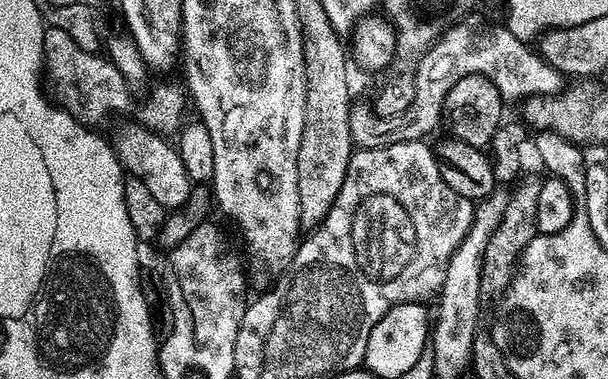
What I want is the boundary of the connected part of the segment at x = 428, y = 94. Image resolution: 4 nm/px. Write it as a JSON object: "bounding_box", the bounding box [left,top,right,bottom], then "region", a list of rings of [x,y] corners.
{"bounding_box":[350,17,565,147],"region":[[[469,17],[461,23],[454,23],[450,30],[418,60],[417,67],[420,68],[417,69],[416,75],[414,74],[416,96],[406,109],[402,109],[402,113],[381,117],[369,107],[369,104],[367,107],[360,101],[353,102],[350,109],[350,133],[353,144],[360,147],[385,147],[388,143],[405,143],[411,139],[423,140],[428,137],[424,135],[430,134],[439,123],[442,123],[446,93],[450,93],[454,81],[458,81],[464,75],[486,76],[490,81],[494,81],[498,93],[506,101],[512,101],[512,99],[527,101],[533,99],[535,95],[554,95],[565,86],[565,76],[561,75],[558,69],[550,66],[533,48],[531,51],[528,48],[531,46],[528,46],[525,40],[514,37],[514,33],[510,33],[510,29],[503,22],[487,23],[484,19],[476,18]]]}

